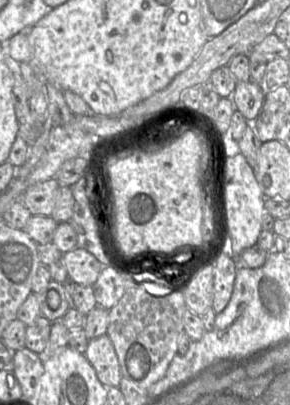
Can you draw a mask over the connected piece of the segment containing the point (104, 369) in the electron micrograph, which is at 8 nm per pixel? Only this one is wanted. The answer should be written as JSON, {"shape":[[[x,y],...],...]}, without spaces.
{"shape":[[[107,334],[89,340],[84,354],[103,385],[119,386],[122,378],[120,365],[113,343]]]}

